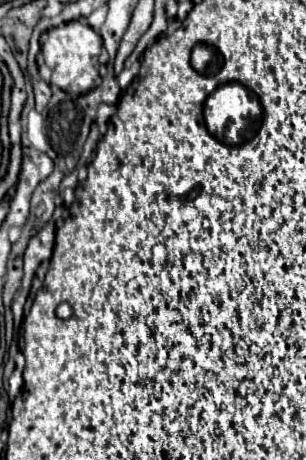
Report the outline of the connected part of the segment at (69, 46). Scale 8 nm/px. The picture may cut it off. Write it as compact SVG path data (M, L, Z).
M71 20L57 28L51 28L49 38L41 46L43 60L53 72L51 84L59 86L61 90L71 92L71 94L85 94L87 90L91 90L99 78L99 72L95 66L95 56L101 54L101 48L103 48L101 36L97 32L93 32L91 26L85 24L83 20Z

